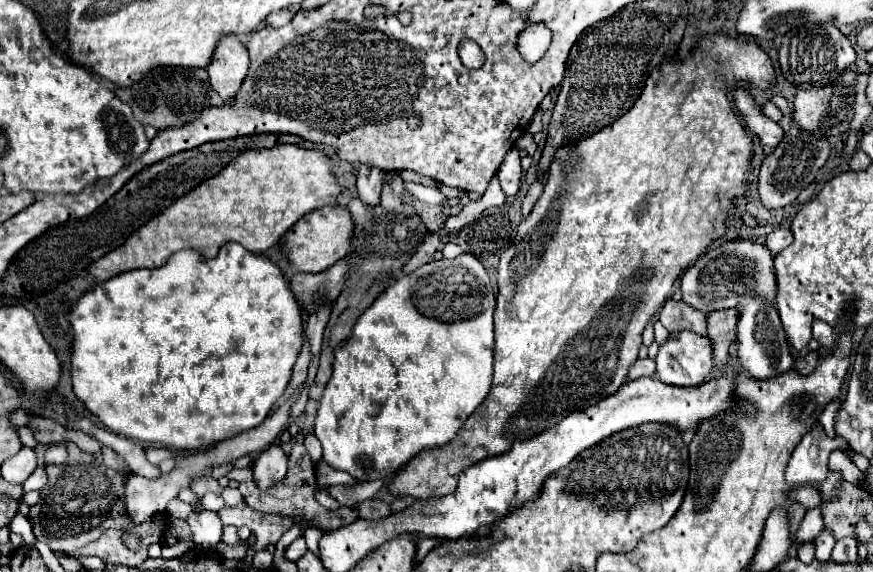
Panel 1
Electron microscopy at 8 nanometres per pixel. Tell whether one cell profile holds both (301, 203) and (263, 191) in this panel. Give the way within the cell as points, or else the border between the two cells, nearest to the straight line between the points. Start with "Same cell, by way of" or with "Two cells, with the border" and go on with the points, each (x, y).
Same cell, by way of (286, 196)

